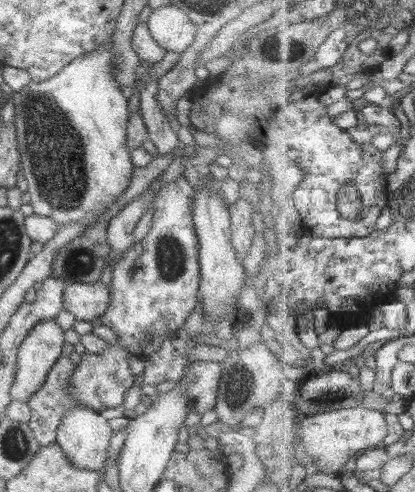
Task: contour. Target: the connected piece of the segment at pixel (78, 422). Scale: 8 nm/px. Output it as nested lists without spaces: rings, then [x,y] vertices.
[[[74,406],[66,410],[61,420],[56,426],[56,434],[54,435],[54,443],[68,458],[69,464],[79,470],[89,470],[102,472],[104,462],[107,458],[107,442],[109,435],[112,433],[111,427],[99,412],[89,409],[85,406]]]

